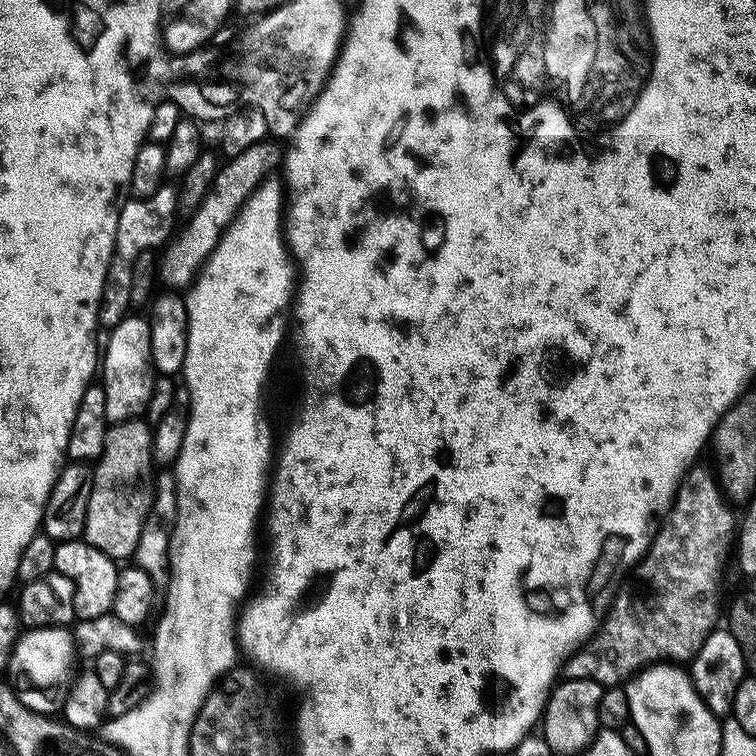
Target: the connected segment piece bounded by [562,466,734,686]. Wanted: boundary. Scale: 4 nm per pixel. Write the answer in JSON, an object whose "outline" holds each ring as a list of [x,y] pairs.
{"outline":[[[693,466],[684,475],[676,491],[672,509],[668,511],[644,559],[635,565],[632,581],[616,596],[608,617],[603,617],[593,637],[565,663],[562,672],[569,680],[593,680],[605,686],[620,686],[637,672],[665,662],[688,662],[698,654],[702,642],[717,631],[722,620],[720,583],[724,580],[724,563],[729,563],[730,549],[734,544],[734,516],[729,501],[718,487],[711,471]]]}

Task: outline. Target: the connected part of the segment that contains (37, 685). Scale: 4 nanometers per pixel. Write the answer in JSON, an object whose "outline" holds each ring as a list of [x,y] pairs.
{"outline":[[[60,627],[28,628],[17,635],[12,647],[12,656],[8,659],[6,672],[7,675],[12,675],[12,691],[22,702],[22,706],[26,706],[31,712],[55,713],[58,701],[69,683],[68,671],[72,668],[74,645],[71,631],[67,627]]]}

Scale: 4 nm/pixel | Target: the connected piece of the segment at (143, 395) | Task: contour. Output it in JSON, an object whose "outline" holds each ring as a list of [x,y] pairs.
{"outline":[[[129,314],[118,326],[107,333],[108,341],[102,344],[102,359],[98,364],[98,380],[102,385],[102,395],[109,425],[120,424],[123,420],[143,417],[152,397],[154,369],[150,354],[150,326],[142,315]]]}

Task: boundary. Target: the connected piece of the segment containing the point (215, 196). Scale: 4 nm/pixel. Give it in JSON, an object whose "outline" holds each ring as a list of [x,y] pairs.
{"outline":[[[261,142],[235,153],[229,159],[232,161],[225,168],[223,165],[217,171],[212,187],[204,196],[204,201],[187,217],[188,225],[181,232],[179,229],[171,243],[163,249],[164,257],[159,257],[158,260],[158,276],[161,281],[165,280],[168,283],[169,289],[184,290],[191,285],[200,265],[212,252],[217,241],[220,240],[221,233],[247,200],[248,195],[256,191],[257,185],[268,180],[268,172],[274,171],[275,168],[277,171],[282,160],[282,148],[268,143]]]}

